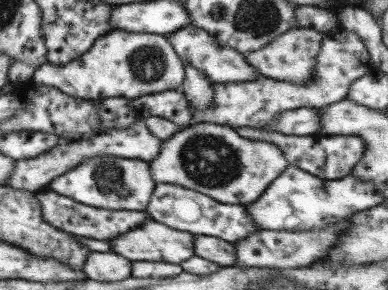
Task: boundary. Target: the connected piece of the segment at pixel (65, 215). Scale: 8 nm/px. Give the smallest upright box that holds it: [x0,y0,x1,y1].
[35,190,149,240]

